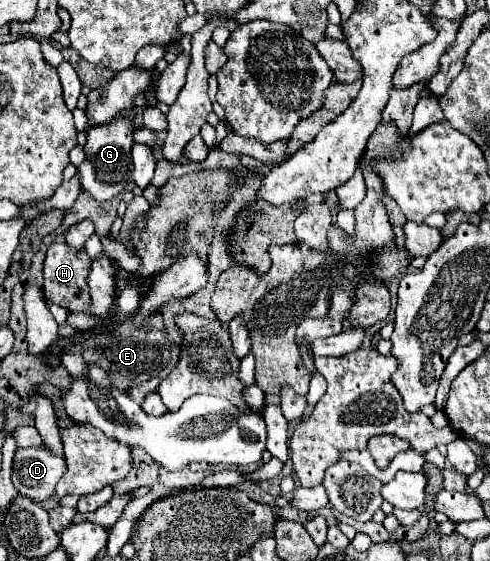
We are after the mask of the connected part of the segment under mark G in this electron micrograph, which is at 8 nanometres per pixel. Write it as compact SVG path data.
M120 115L110 123L88 129L88 141L84 145L86 161L78 167L78 177L82 187L96 201L108 201L116 197L126 189L128 183L132 183L132 157L130 157L132 129L134 129L134 121L126 115Z

